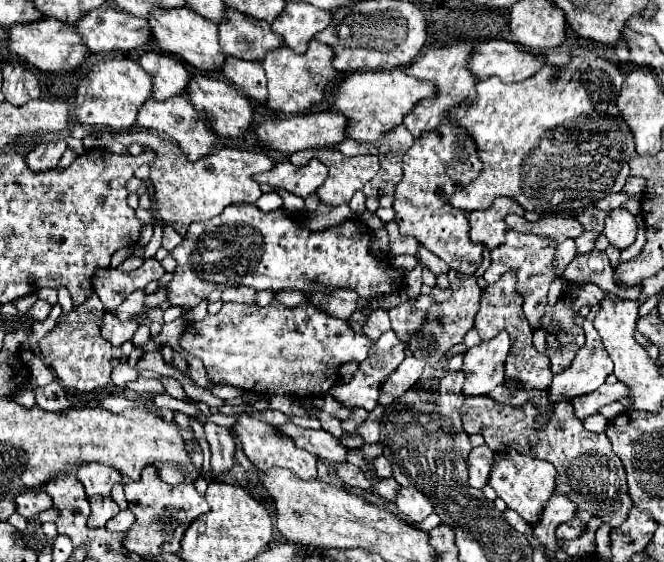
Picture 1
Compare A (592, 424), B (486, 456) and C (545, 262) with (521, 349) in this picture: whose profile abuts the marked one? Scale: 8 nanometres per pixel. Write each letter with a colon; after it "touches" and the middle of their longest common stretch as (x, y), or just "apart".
A: apart
B: apart
C: touches (519, 293)

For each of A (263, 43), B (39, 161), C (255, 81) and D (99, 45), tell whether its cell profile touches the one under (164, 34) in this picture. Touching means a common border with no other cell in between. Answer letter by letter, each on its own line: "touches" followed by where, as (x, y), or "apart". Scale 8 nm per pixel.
A: touches (219, 42)
B: apart
C: touches (221, 64)
D: touches (149, 28)

